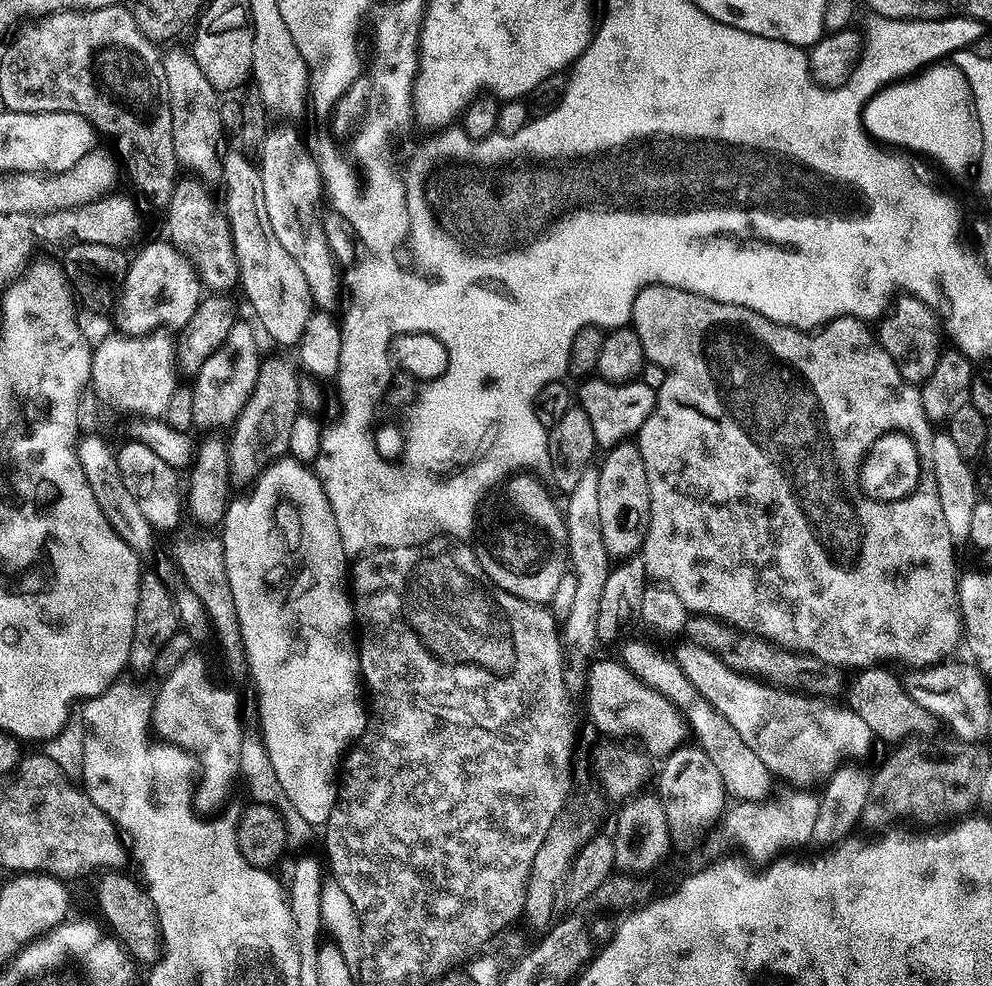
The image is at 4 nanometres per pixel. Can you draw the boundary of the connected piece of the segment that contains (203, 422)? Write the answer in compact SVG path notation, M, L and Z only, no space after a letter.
M243 322L232 325L223 345L202 362L202 370L194 377L191 385L193 394L193 425L200 428L224 428L235 424L240 411L246 406L258 378L261 357L256 357L256 340L252 328Z

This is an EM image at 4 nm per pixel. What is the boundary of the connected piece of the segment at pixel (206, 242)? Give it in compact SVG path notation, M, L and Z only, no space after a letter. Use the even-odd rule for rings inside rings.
M177 179L166 200L168 201L168 228L172 231L170 243L192 265L197 281L209 293L220 294L228 290L224 288L232 288L235 284L237 287L242 265L236 261L236 249L232 244L228 221L221 213L220 216L216 213L216 208L212 205L207 190L204 189L207 187L199 179L188 179L192 180Z

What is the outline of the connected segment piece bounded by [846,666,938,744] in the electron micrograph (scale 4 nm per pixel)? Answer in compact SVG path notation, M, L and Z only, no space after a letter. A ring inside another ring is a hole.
M873 666L859 671L852 684L850 682L847 687L847 705L859 714L879 741L882 739L890 742L889 744L896 744L913 736L930 736L938 727L936 718L914 702L907 693L903 681L888 670L891 669Z

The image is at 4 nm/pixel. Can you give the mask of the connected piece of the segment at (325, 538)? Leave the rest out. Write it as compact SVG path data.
M277 458L260 473L250 491L252 493L245 500L236 500L233 504L231 501L227 505L226 515L222 520L222 525L224 524L222 547L230 590L234 594L234 606L238 610L238 622L242 626L244 652L248 655L250 680L256 683L257 694L255 693L255 695L258 697L260 710L258 723L261 732L264 733L264 745L270 754L270 760L274 762L274 770L278 770L278 780L282 782L282 788L294 802L294 808L302 814L302 818L306 818L309 826L316 826L316 824L324 826L327 825L332 808L336 805L338 769L341 767L342 757L349 751L350 745L359 740L364 732L364 727L368 724L369 709L366 707L365 697L364 700L360 697L362 677L358 640L353 632L354 597L350 591L350 556L340 540L330 502L327 500L327 494L325 494L321 480L316 476L315 471L303 470L297 461L291 458Z

